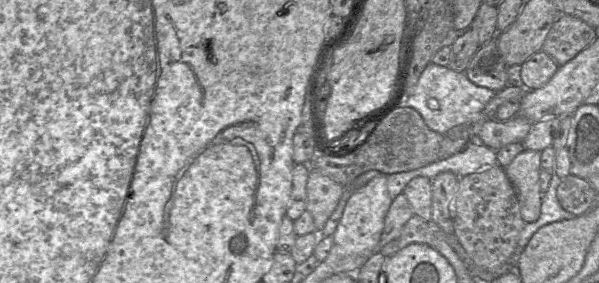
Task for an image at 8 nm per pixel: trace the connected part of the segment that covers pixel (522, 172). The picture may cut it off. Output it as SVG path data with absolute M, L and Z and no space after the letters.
M525 149L504 168L516 191L521 217L525 223L535 222L540 216L540 158L541 152Z

